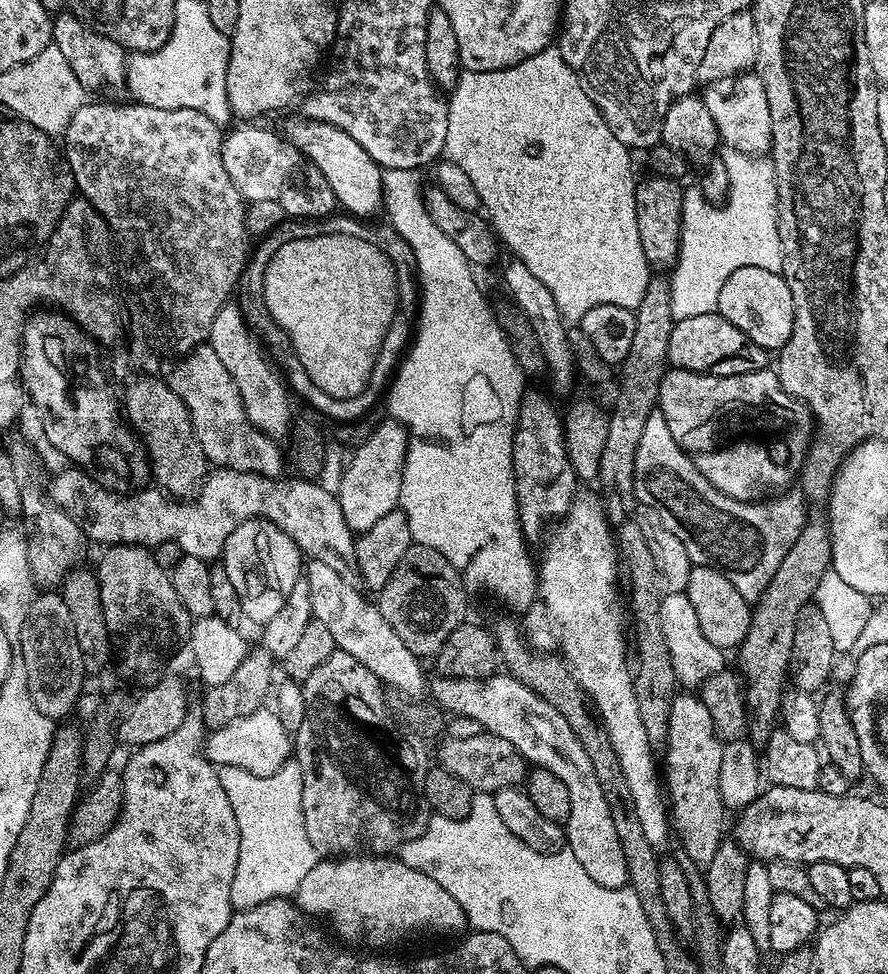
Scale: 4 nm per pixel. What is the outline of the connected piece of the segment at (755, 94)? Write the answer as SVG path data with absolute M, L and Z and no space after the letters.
M749 70L739 76L722 78L703 89L702 99L721 141L728 148L736 148L747 156L764 156L772 150L772 127L770 126L770 102L766 102L766 90L762 78Z

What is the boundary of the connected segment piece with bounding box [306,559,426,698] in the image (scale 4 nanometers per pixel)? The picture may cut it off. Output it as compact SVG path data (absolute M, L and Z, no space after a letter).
M314 559L307 561L306 579L310 586L313 617L322 622L322 626L328 627L339 651L358 658L358 662L362 662L362 666L366 666L366 670L374 673L381 684L389 689L405 692L413 698L425 695L426 680L424 684L421 657L415 656L406 642L402 642L402 638L394 634L394 626L390 626L390 622L382 618L379 607L373 601L371 604L356 584L346 582L346 578L342 578L338 570L326 566L326 562Z

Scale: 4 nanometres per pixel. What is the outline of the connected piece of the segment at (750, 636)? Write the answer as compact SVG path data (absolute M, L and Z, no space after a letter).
M809 519L794 546L786 550L782 566L774 570L774 578L770 578L766 590L755 601L750 628L738 649L738 672L744 679L744 706L748 709L746 736L756 746L763 746L778 724L780 698L786 691L784 680L786 684L790 676L788 663L794 646L794 622L798 620L798 610L815 597L822 574L829 572L831 566L832 547L827 523L823 519Z

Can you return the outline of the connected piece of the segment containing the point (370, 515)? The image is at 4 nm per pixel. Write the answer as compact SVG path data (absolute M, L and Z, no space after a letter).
M399 422L387 423L376 424L376 432L351 453L344 470L339 492L340 505L346 522L356 534L370 530L378 518L386 518L386 514L397 511L400 502L408 433Z

